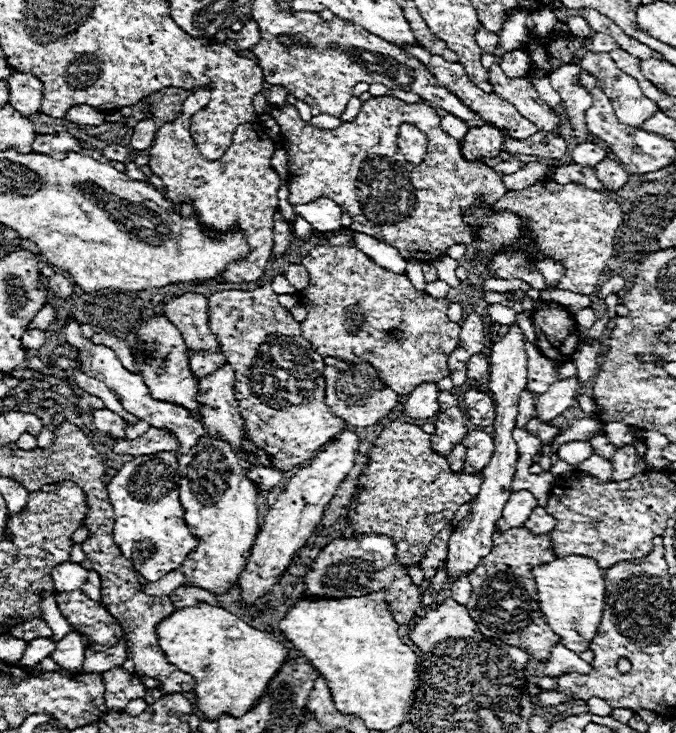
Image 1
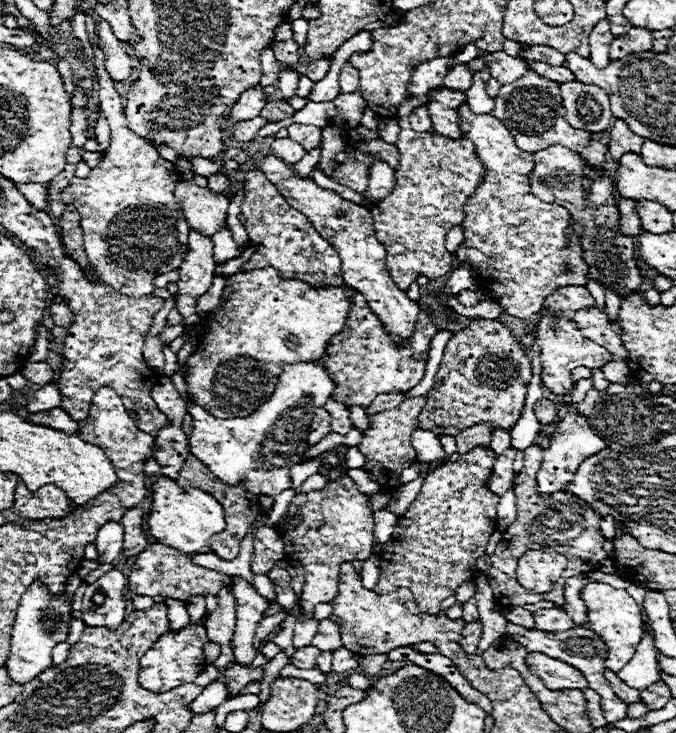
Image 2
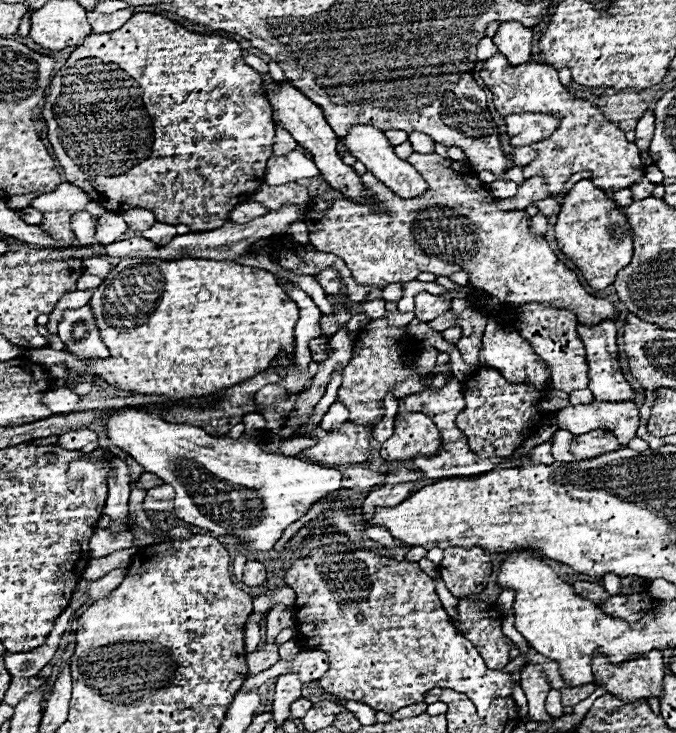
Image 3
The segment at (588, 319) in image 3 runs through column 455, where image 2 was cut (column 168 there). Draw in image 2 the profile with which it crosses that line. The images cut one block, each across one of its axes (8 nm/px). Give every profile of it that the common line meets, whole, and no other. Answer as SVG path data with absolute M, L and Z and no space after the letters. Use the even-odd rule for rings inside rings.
M92 46L96 52L96 66L100 76L100 112L108 120L110 126L110 146L108 152L102 156L100 164L90 170L88 178L72 178L72 182L60 192L62 202L66 206L74 206L80 216L80 228L84 234L84 252L100 280L104 284L110 284L122 294L128 294L132 298L146 296L154 290L154 278L172 270L178 270L184 262L184 256L188 252L188 232L190 226L186 224L186 218L182 214L180 204L176 202L174 188L180 182L178 168L164 160L144 138L136 136L126 122L122 98L116 92L112 78L108 76L102 60L102 52L98 46Z

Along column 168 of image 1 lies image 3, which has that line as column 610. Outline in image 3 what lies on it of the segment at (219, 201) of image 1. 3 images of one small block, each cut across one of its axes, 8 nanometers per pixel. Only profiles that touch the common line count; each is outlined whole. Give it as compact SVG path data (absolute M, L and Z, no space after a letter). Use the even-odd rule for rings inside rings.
M498 52L494 54L490 60L484 62L482 68L482 80L488 86L488 90L494 94L494 106L500 114L512 114L512 112L536 112L536 114L558 114L561 116L561 123L554 135L550 136L540 143L531 145L536 150L536 158L524 166L524 180L532 178L532 176L542 176L546 180L548 192L550 196L558 196L562 192L562 186L566 184L566 180L582 170L590 170L592 172L592 182L608 194L608 198L614 198L616 190L622 188L630 188L634 182L642 180L646 174L646 168L640 160L640 150L636 148L634 142L628 142L624 136L624 130L620 130L618 126L614 126L612 122L608 122L600 108L594 106L588 100L580 100L574 94L570 94L558 80L558 70L554 66L548 64L538 64L538 62L528 62L528 64L520 64L520 66L510 66L508 60Z

